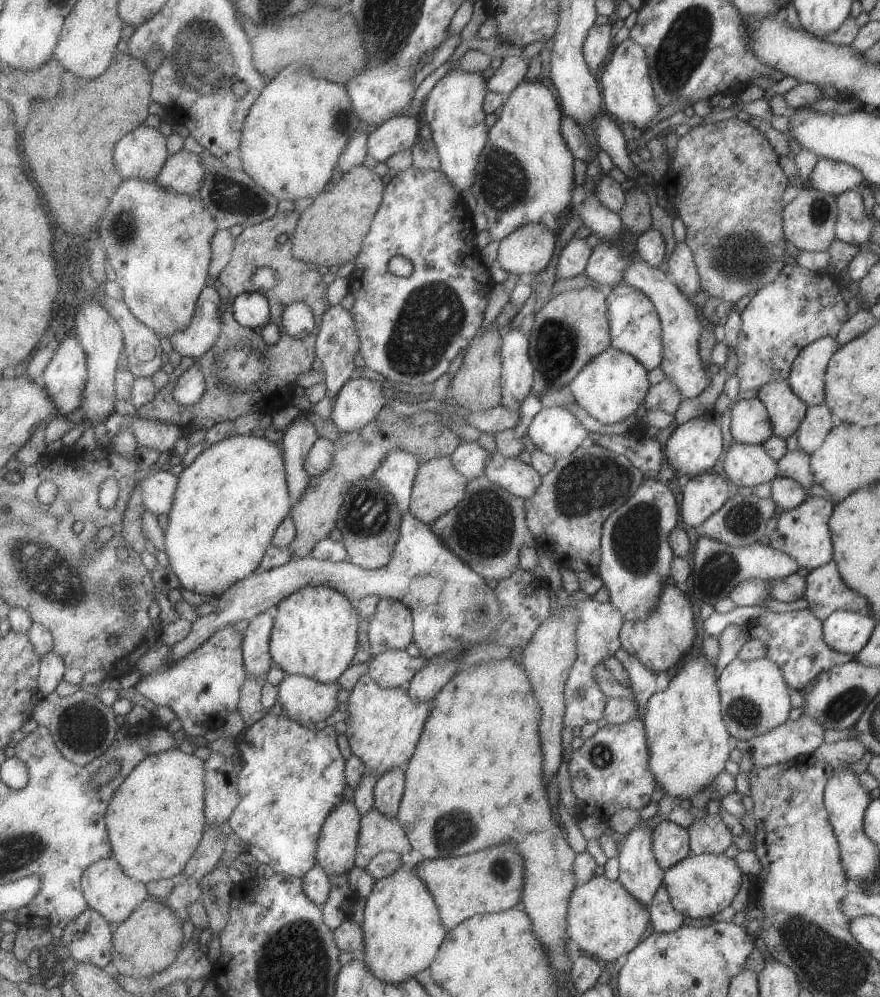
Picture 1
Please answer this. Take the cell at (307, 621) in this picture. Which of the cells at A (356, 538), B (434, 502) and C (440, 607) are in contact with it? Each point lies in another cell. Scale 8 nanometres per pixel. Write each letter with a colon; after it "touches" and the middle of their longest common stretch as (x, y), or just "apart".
A: apart
B: apart
C: touches (314, 585)

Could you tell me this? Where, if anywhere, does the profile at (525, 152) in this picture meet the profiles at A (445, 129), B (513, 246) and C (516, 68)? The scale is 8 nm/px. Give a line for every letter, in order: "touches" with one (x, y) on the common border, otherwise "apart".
A: touches (479, 159)
B: touches (520, 227)
C: touches (514, 89)

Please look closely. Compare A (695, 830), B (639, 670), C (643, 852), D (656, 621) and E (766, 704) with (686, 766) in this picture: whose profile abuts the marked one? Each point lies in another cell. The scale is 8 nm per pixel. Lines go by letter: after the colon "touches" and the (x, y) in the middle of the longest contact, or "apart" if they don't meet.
A: apart
B: touches (646, 701)
C: apart
D: touches (679, 663)
E: touches (720, 707)

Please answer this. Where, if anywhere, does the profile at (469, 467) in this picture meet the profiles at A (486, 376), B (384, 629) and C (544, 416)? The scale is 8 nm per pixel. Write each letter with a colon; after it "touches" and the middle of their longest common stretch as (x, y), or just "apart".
A: apart
B: apart
C: apart

